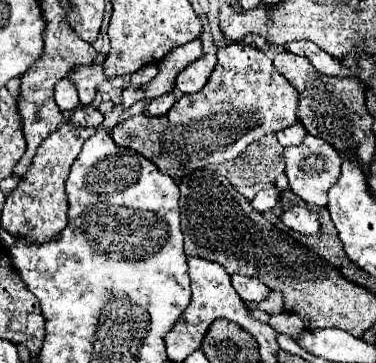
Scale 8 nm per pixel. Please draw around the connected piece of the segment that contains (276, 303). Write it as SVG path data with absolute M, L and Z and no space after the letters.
M272 290L270 294L268 294L268 298L264 298L264 302L248 302L246 304L246 308L248 310L264 310L264 312L268 312L268 314L276 314L276 312L282 312L284 308L282 308L282 294L278 292L278 290Z

